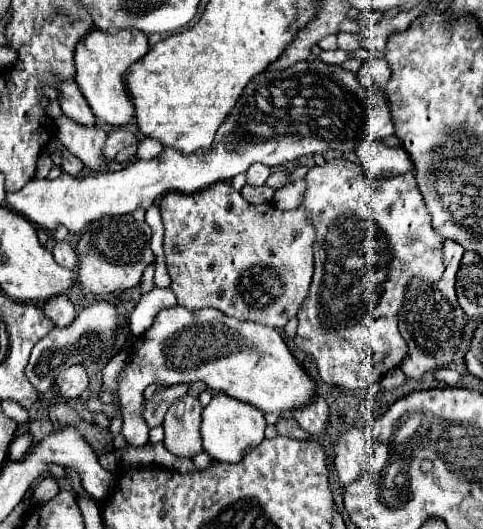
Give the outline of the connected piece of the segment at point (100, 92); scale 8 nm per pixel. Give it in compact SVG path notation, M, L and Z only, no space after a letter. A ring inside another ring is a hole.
M91 30L83 40L75 46L75 82L91 106L93 114L107 122L109 126L125 126L135 114L135 106L129 100L123 84L123 74L129 70L133 62L143 58L149 52L147 36L139 30L119 30L115 34L103 34L101 30Z

